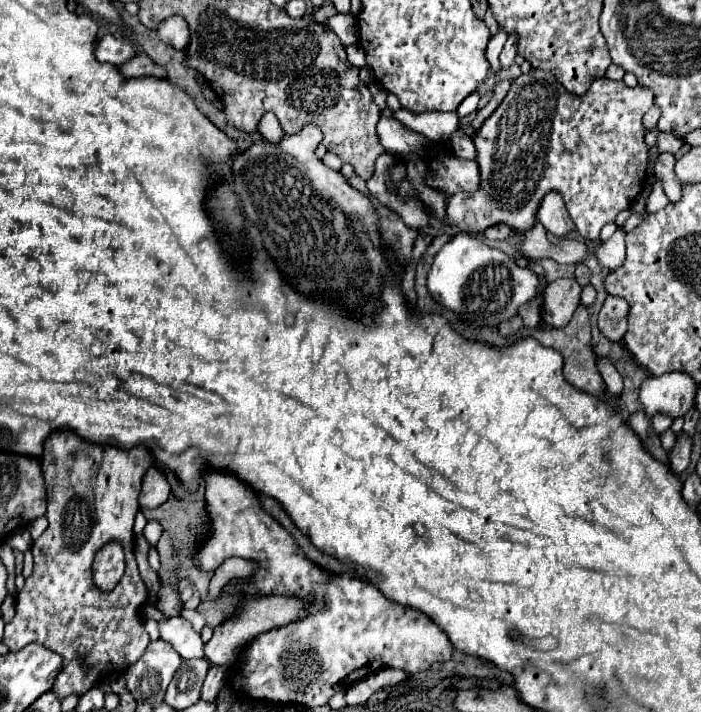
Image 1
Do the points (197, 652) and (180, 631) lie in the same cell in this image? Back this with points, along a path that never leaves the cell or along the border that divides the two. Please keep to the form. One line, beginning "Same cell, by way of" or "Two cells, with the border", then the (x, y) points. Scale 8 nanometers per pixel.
Same cell, by way of (192, 640)

